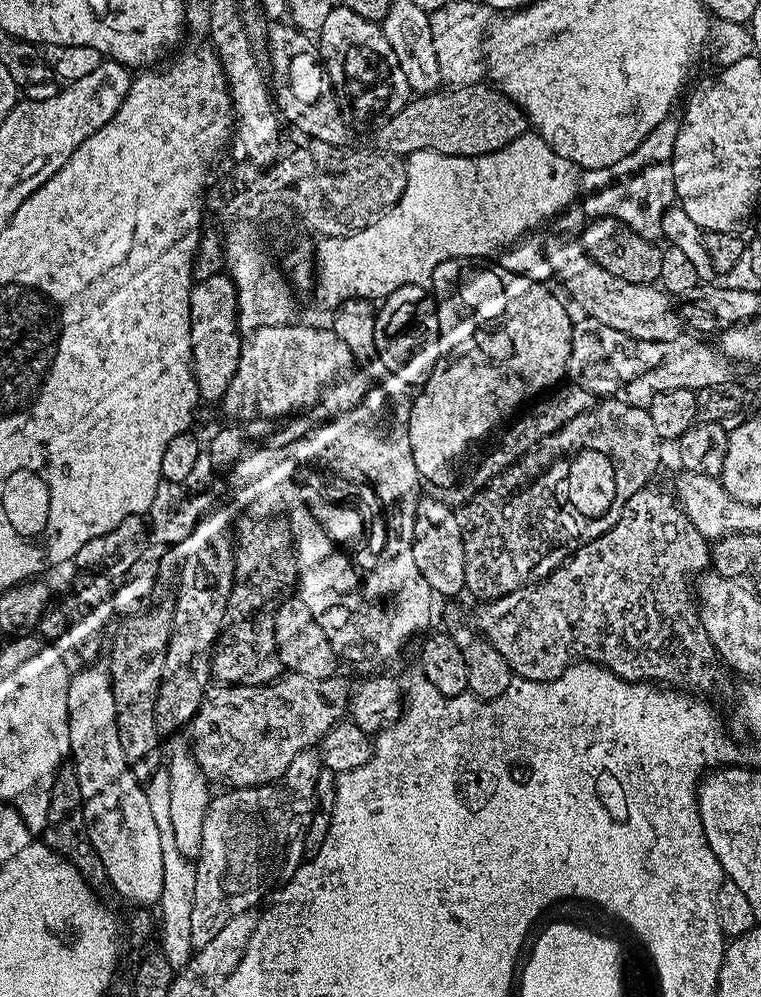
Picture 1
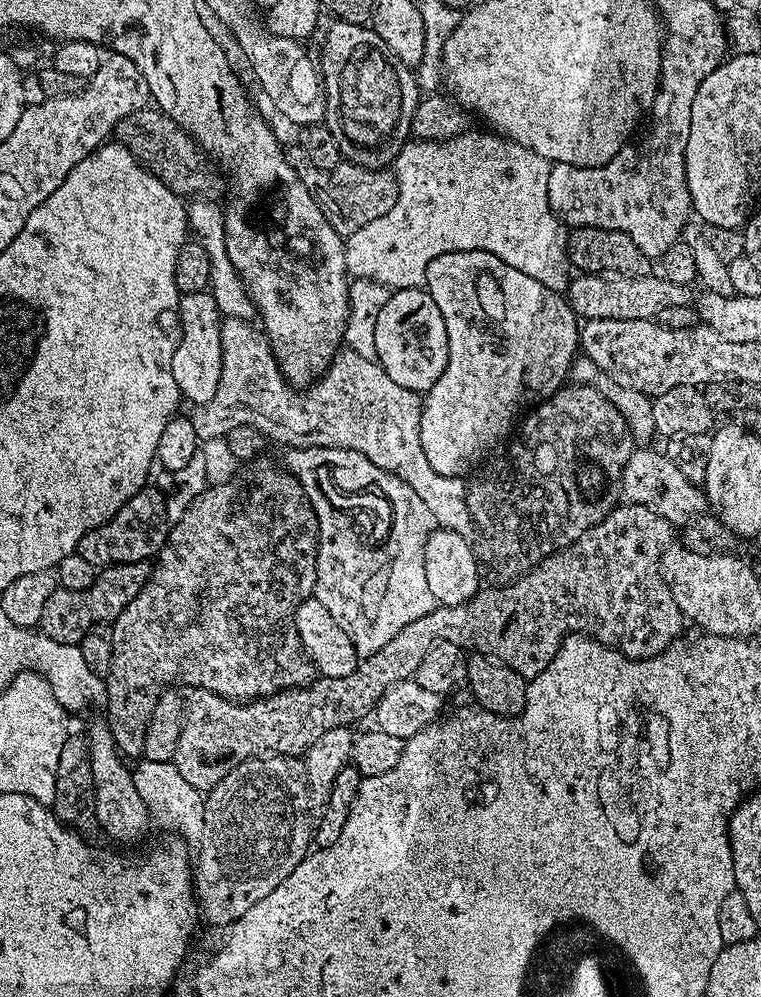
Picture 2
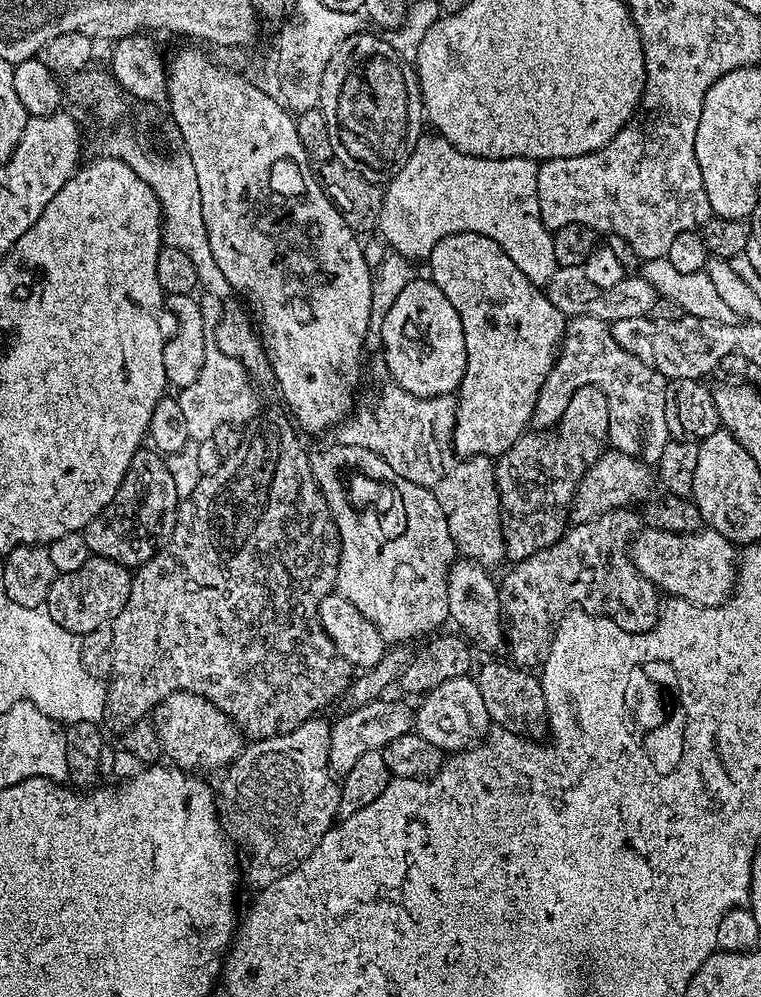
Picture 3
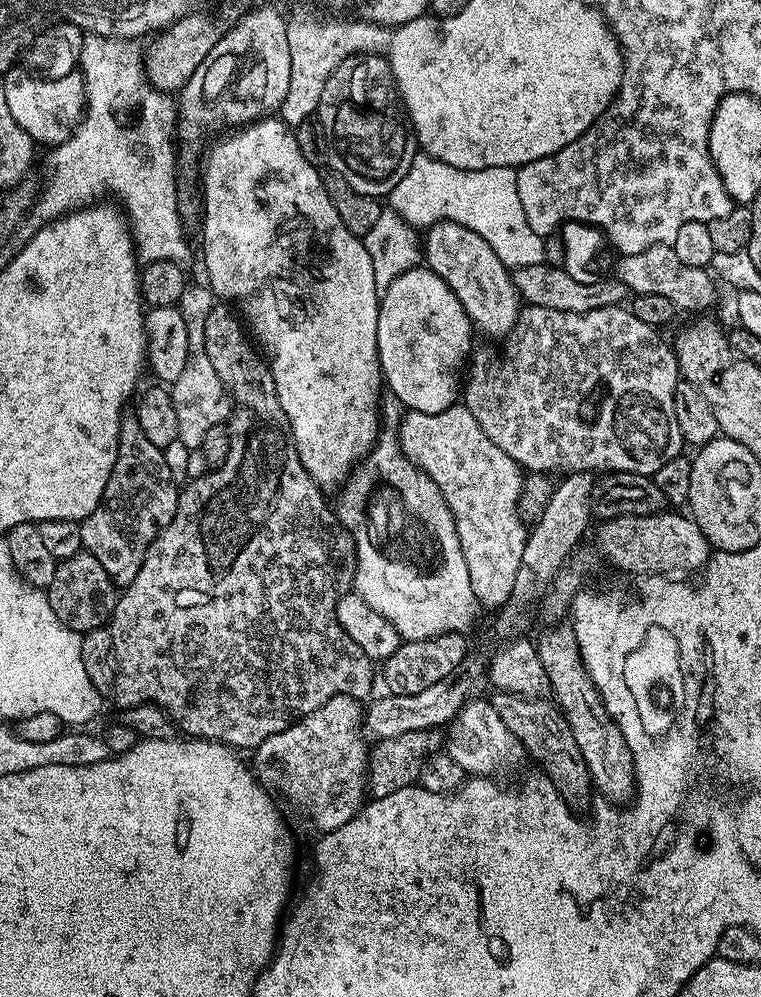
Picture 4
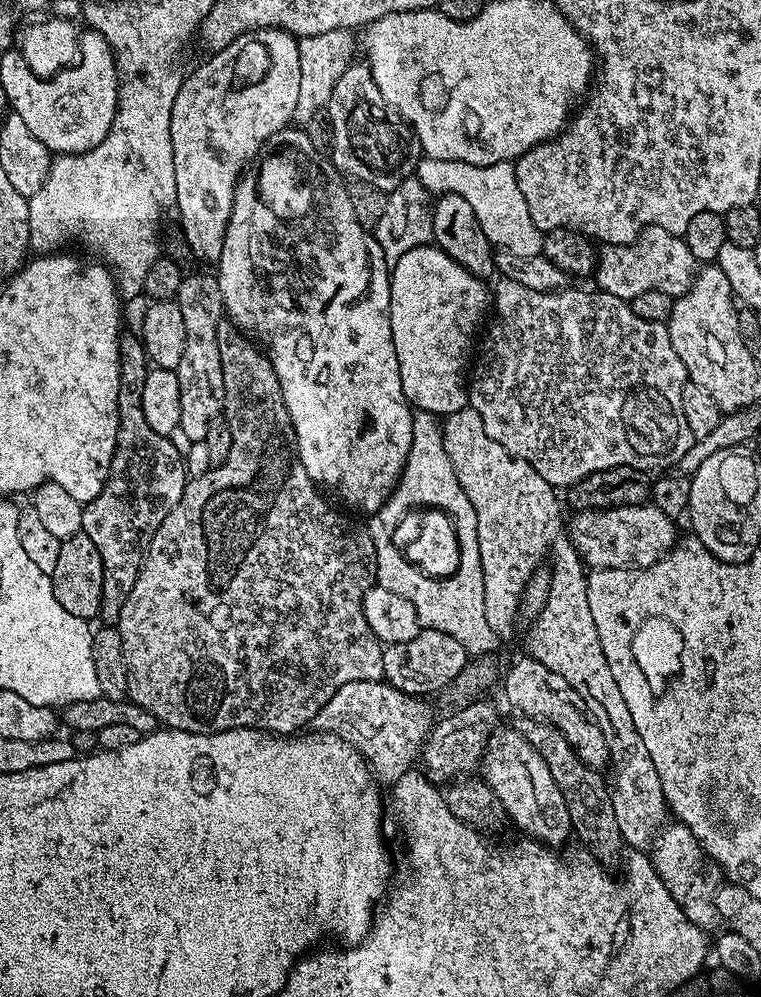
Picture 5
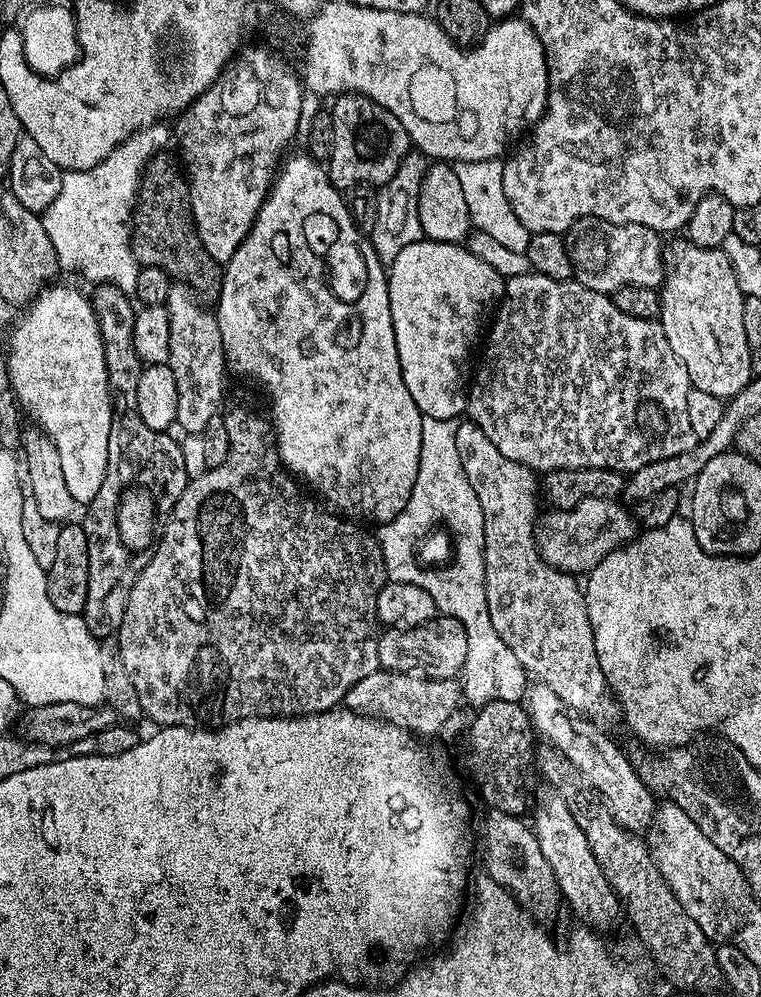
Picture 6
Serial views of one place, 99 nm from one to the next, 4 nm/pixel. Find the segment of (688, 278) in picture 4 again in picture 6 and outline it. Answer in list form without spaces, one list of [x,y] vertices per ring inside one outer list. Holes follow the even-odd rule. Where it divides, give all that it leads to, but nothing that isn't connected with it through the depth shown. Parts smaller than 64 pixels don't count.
[[[585,218],[571,229],[568,253],[572,259],[574,279],[595,292],[611,294],[622,286],[650,286],[659,289],[664,283],[664,249],[661,233],[641,224],[615,224],[595,218]]]

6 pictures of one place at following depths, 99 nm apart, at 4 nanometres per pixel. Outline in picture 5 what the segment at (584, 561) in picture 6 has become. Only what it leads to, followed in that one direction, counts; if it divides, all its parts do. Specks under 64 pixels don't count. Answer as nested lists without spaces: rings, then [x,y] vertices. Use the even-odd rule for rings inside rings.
[[[651,502],[617,508],[597,508],[595,512],[576,512],[573,517],[572,525],[568,528],[572,544],[592,570],[645,568],[668,555],[677,543],[677,521],[662,514],[662,510],[658,510]]]

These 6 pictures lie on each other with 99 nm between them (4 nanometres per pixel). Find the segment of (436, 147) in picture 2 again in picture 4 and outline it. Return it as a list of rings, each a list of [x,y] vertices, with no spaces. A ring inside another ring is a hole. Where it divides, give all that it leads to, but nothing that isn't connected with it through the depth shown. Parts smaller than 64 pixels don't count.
[[[418,154],[414,162],[410,162],[410,170],[406,170],[406,178],[392,188],[390,208],[417,230],[427,230],[440,220],[465,224],[490,242],[494,254],[498,254],[510,270],[543,264],[544,246],[538,244],[544,244],[545,237],[540,236],[538,242],[534,242],[535,232],[526,228],[528,219],[522,218],[524,206],[518,206],[522,198],[514,194],[514,186],[518,186],[518,182],[516,174],[510,174],[510,168],[487,168],[482,174],[464,174],[461,168],[442,166],[441,160]]]

